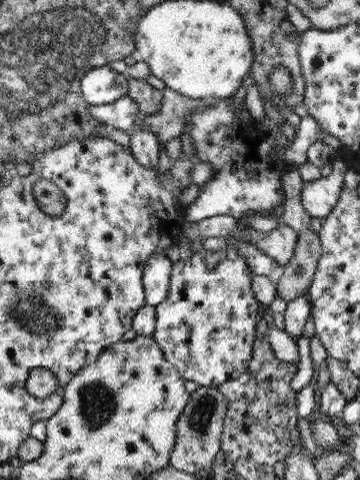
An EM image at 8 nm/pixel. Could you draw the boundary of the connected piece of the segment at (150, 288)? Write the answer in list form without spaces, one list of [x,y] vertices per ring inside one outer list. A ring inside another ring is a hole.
[[[165,254],[151,257],[144,272],[145,293],[149,305],[155,307],[167,298],[173,265]]]

